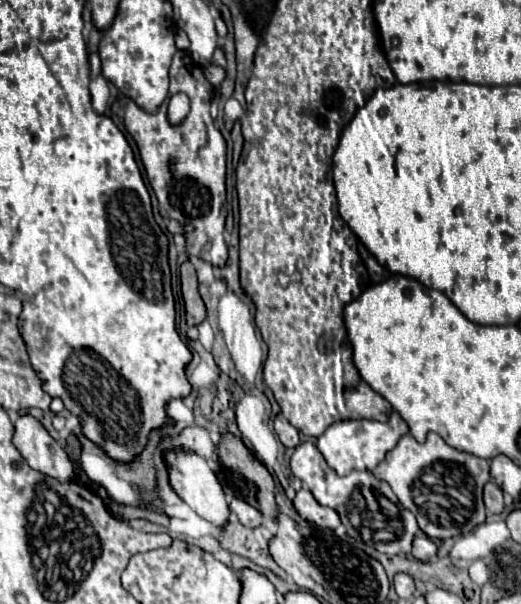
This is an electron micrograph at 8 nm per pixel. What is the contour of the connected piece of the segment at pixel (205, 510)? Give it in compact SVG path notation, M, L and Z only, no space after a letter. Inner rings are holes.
M168 453L166 455L168 463L170 463L170 483L174 487L174 491L180 495L182 501L186 501L200 517L204 517L206 521L210 521L214 527L222 529L228 521L230 521L230 507L226 503L224 491L222 491L222 483L216 477L216 473L210 469L210 463L194 453Z

